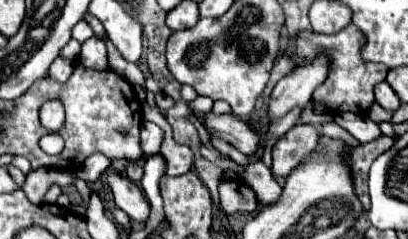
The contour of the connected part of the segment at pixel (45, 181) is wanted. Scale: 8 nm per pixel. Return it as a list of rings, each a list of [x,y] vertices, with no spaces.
[[[41,168],[33,170],[27,174],[27,180],[23,184],[23,192],[33,204],[41,204],[49,186],[55,184],[57,180],[63,180],[63,184],[73,184],[75,174],[69,170],[59,170],[59,168]]]

